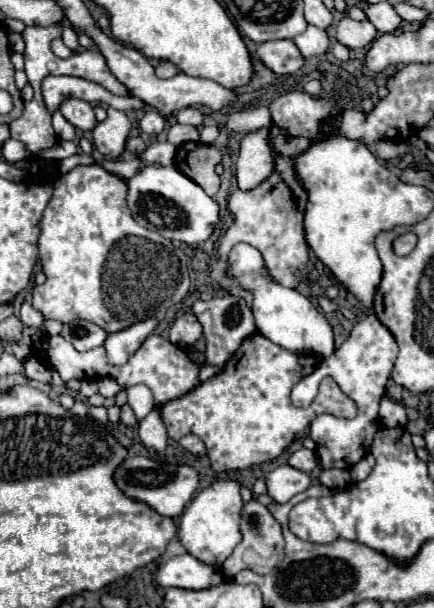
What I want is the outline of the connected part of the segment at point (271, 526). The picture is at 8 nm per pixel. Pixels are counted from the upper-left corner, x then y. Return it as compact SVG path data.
M255 499L243 505L243 513L241 515L243 515L243 519L241 519L243 541L233 549L233 553L223 563L221 569L223 569L225 577L233 577L233 575L237 575L237 571L243 571L243 569L251 569L251 571L255 571L259 575L267 575L283 559L285 539L283 539L283 533L281 533L281 525L277 523L277 519L273 519L269 509L265 505L261 505L259 501L255 501Z

